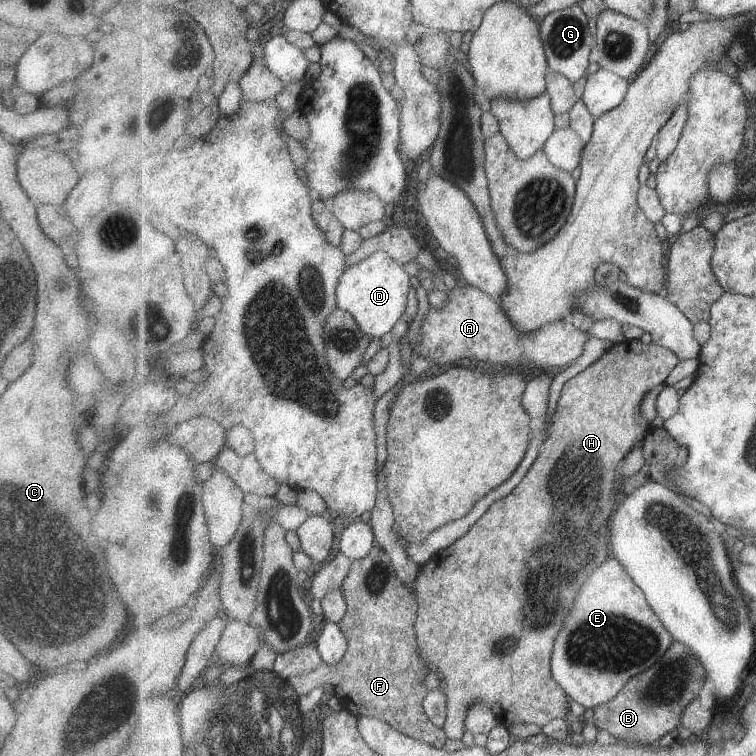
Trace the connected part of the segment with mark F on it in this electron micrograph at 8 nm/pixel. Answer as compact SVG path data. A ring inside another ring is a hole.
M378 545L373 554L369 554L369 558L354 560L351 569L352 571L342 584L348 609L345 618L340 622L340 627L349 642L347 654L343 656L343 660L337 666L322 663L311 673L289 677L291 686L299 696L307 696L309 692L313 692L313 688L329 682L335 686L336 696L343 708L350 710L358 717L379 718L399 732L401 732L399 730L401 722L425 722L425 742L429 742L437 748L443 748L449 736L447 736L444 727L438 727L432 722L424 709L424 700L427 698L429 690L425 688L423 681L425 676L431 673L428 669L431 662L427 662L419 651L416 620L420 606L415 590L397 576L389 555L387 552L383 552Z

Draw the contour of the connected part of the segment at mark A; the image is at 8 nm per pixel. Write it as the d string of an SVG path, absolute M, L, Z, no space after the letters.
M473 285L455 286L449 293L448 302L442 308L433 308L430 306L427 312L427 318L423 322L421 328L421 336L419 336L419 346L417 346L417 356L429 360L437 366L445 366L445 364L456 364L457 366L470 366L472 362L477 364L489 364L489 366L503 366L505 368L525 368L525 371L542 370L542 371L560 371L564 367L573 364L587 346L587 340L591 338L588 331L582 332L575 322L563 322L558 320L553 324L545 324L535 332L527 332L523 334L511 320L509 315L503 310L499 299L483 292L480 288Z

